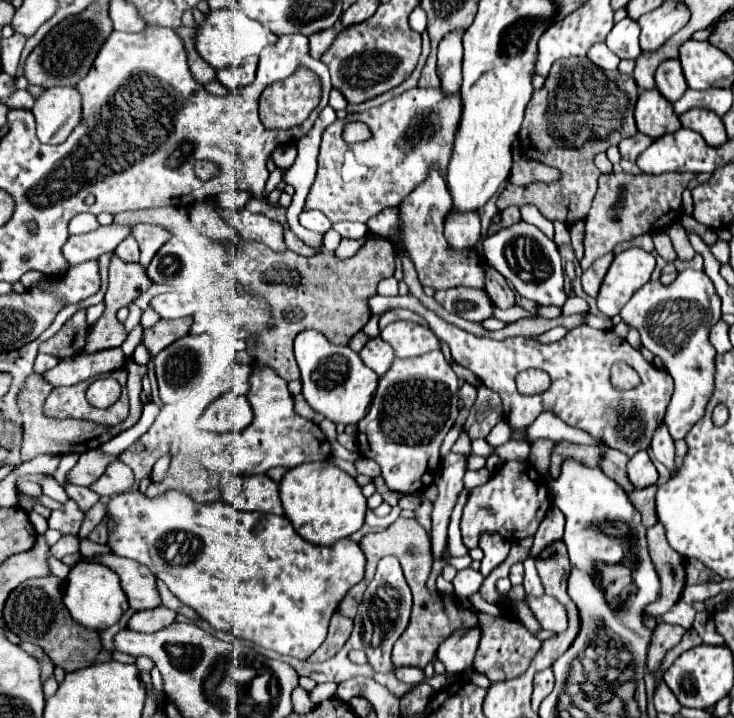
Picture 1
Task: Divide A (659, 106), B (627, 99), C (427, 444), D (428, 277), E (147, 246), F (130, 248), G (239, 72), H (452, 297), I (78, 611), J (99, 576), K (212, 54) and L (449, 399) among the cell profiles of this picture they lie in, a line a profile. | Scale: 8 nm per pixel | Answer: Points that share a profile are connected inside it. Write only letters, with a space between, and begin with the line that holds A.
A
B
C L
D
E
F
G
H
I J
K

